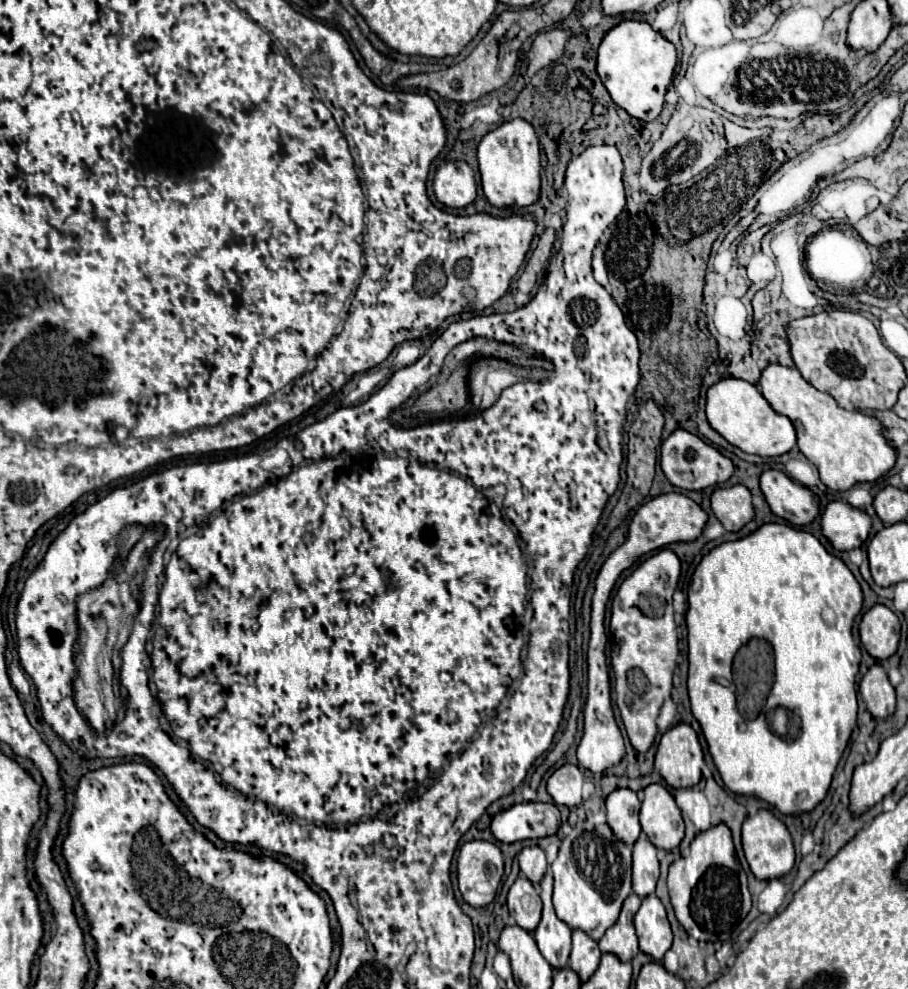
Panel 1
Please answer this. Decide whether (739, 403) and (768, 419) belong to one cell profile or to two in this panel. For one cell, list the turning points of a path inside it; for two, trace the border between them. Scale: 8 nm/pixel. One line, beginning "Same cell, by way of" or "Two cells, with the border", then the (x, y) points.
Same cell, by way of (756, 412)

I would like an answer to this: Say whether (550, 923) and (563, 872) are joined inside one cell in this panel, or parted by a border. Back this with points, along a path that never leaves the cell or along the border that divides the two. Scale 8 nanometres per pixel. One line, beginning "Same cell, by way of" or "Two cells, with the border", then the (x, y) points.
Two cells, with the border (550, 868), (553, 872), (553, 905), (556, 914), (573, 931)

